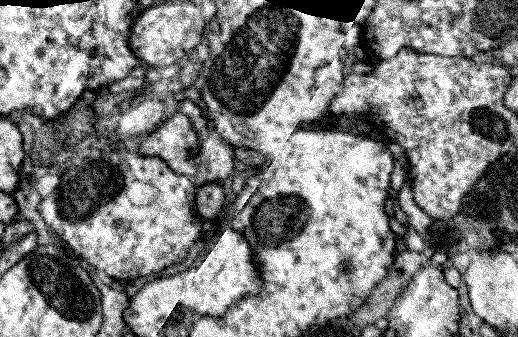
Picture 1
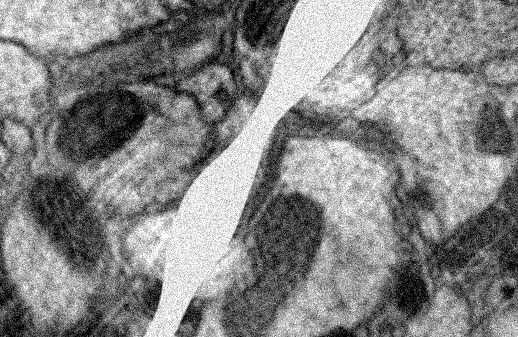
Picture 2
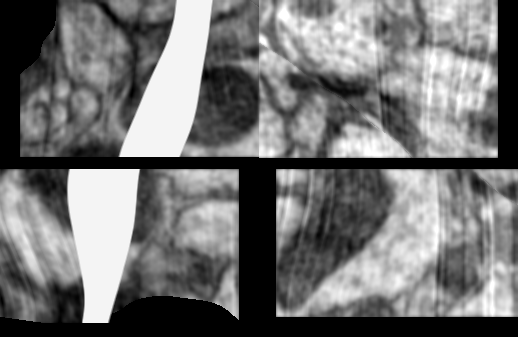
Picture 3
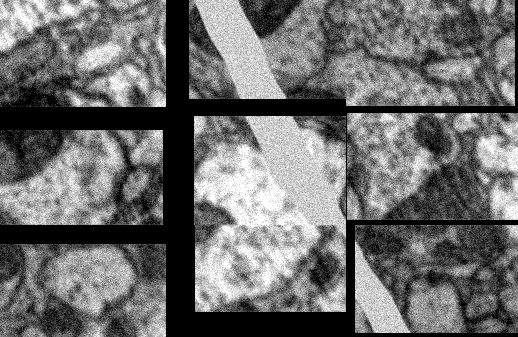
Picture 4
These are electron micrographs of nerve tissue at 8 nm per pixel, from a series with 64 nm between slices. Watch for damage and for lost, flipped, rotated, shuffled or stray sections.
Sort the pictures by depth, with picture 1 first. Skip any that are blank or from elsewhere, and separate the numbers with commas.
1, 4, 2, 3

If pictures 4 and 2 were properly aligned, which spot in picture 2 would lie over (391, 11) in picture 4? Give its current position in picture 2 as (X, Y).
(460, 21)

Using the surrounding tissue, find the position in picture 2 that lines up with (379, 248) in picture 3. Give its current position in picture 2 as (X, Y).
(322, 278)

